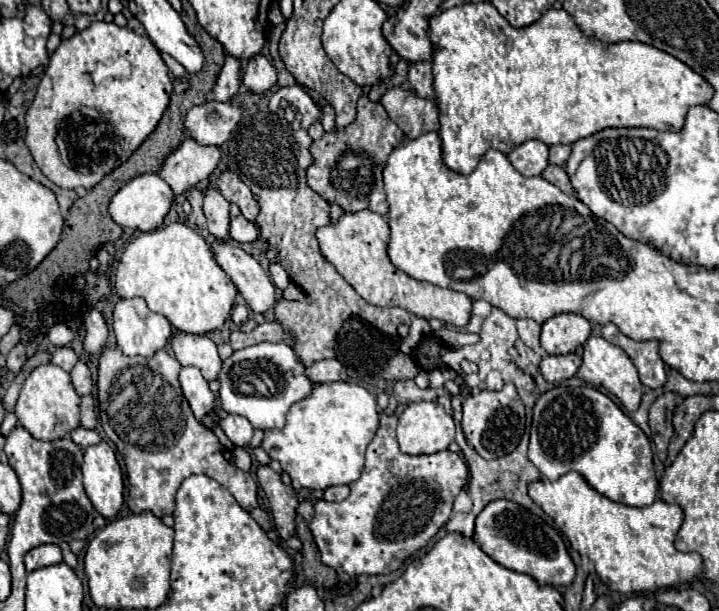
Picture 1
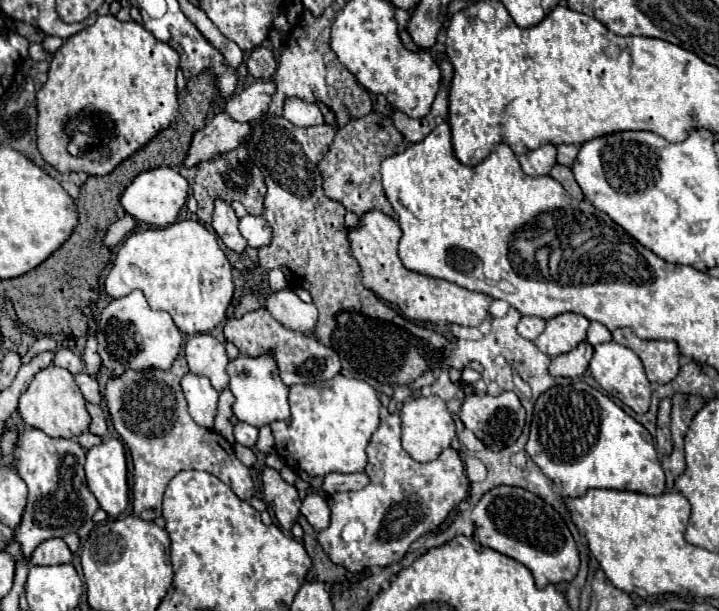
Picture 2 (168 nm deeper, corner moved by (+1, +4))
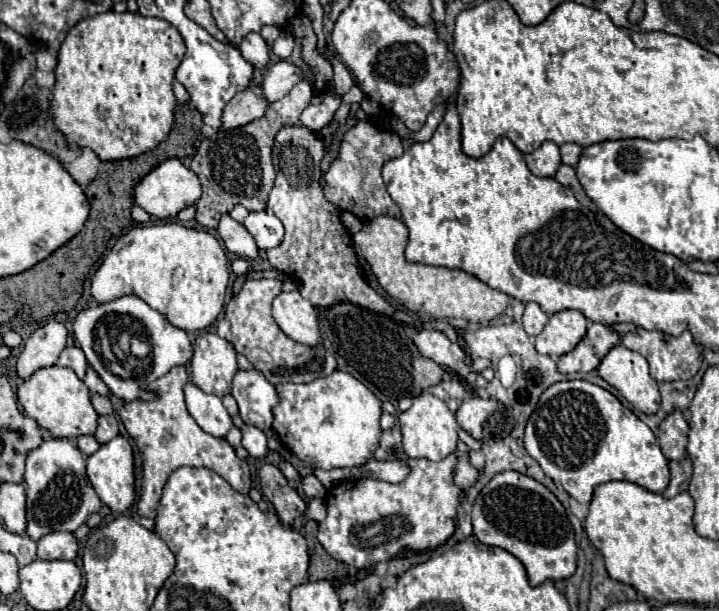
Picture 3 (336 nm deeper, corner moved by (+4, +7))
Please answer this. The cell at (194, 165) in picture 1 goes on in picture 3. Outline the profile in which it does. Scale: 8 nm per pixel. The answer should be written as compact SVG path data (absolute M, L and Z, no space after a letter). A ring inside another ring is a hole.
M247 87L245 91L237 93L223 109L221 115L221 129L229 131L229 129L237 129L241 125L247 125L249 121L255 121L257 117L265 115L265 99L261 97L261 89L255 87Z

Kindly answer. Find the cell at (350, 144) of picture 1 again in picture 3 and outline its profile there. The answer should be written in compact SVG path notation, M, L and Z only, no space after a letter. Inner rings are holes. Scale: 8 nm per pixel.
M361 119L355 127L351 127L343 135L339 155L325 173L325 183L327 183L323 185L325 199L337 205L341 211L351 211L359 219L373 219L379 215L391 215L399 219L401 217L399 207L385 191L385 183L381 179L381 165L389 159L401 157L401 153L403 153L403 143L397 133L379 129L371 121Z

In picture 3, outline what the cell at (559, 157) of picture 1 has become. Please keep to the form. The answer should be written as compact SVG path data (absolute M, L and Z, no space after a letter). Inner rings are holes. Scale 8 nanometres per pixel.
M563 143L561 147L561 161L565 163L565 165L571 165L571 167L575 167L577 165L577 161L579 161L579 155L581 155L581 145L577 145L577 143Z

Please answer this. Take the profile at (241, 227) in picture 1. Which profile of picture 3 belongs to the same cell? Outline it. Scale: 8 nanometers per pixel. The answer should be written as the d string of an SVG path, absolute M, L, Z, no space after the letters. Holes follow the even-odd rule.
M267 211L249 213L247 219L243 221L243 225L253 235L257 247L263 249L263 251L267 251L271 247L277 247L283 241L281 221L275 215L267 213Z

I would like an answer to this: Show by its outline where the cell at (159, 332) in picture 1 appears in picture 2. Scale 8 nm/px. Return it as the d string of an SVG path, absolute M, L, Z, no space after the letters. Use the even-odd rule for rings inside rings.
M134 290L124 298L112 300L100 312L96 338L102 364L112 372L112 376L122 376L126 370L168 370L172 366L172 360L176 360L182 350L182 334L172 322L172 316L168 312L152 310L140 290Z

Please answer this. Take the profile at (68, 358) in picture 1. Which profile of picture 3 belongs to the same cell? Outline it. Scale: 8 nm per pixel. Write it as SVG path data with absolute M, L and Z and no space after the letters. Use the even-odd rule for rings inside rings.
M65 347L57 359L59 367L71 367L79 379L85 377L85 369L87 369L87 359L81 353L79 347Z

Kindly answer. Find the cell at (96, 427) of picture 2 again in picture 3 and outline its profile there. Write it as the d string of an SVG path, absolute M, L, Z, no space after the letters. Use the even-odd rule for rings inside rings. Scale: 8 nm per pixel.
M99 415L97 423L99 425L97 425L97 431L95 431L95 439L99 443L107 443L113 437L119 435L119 425L117 425L117 419L113 415Z

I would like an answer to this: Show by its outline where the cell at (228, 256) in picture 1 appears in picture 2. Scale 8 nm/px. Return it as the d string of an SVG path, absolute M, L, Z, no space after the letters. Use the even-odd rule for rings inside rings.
M290 288L266 296L266 308L286 328L296 332L310 332L316 326L318 310L312 302L302 302Z

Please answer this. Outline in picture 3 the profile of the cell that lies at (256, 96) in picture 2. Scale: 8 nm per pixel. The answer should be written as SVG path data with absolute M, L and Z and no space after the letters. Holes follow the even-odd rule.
M287 61L275 63L273 67L269 67L269 71L263 75L263 81L259 83L263 99L267 103L279 101L281 97L285 97L285 93L289 93L293 89L293 85L297 81L301 81L303 75L305 75L303 69L299 69Z

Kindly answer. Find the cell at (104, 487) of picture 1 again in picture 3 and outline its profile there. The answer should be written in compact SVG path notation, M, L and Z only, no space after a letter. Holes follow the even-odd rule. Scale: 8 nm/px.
M117 435L113 441L103 443L99 451L87 457L87 477L97 491L99 499L113 511L123 513L127 511L135 501L135 475L133 475L133 449L129 441L121 435Z

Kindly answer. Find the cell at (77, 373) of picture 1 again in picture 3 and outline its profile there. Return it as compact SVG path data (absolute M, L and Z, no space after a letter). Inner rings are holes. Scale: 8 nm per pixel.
M91 393L91 403L93 403L93 409L95 409L99 415L111 415L111 413L113 413L111 401L109 401L105 395Z

